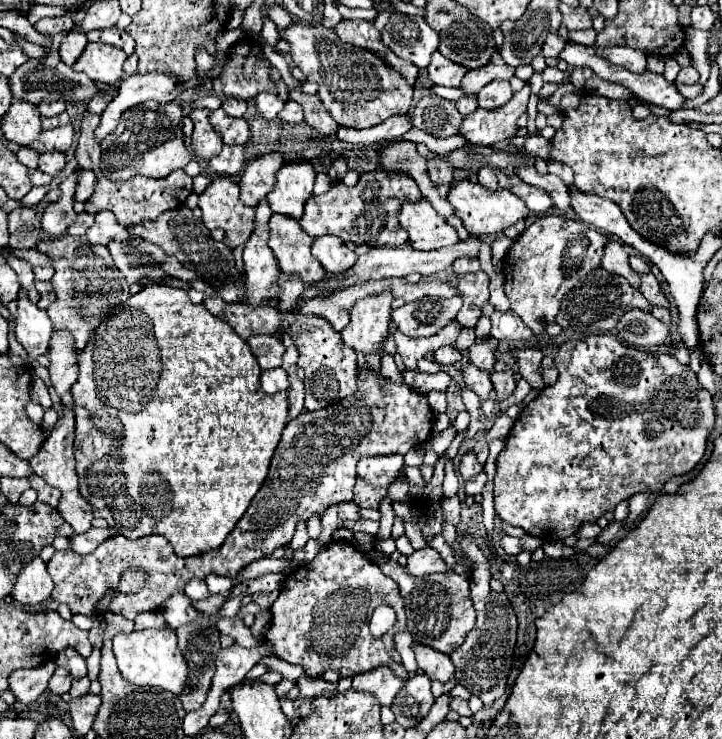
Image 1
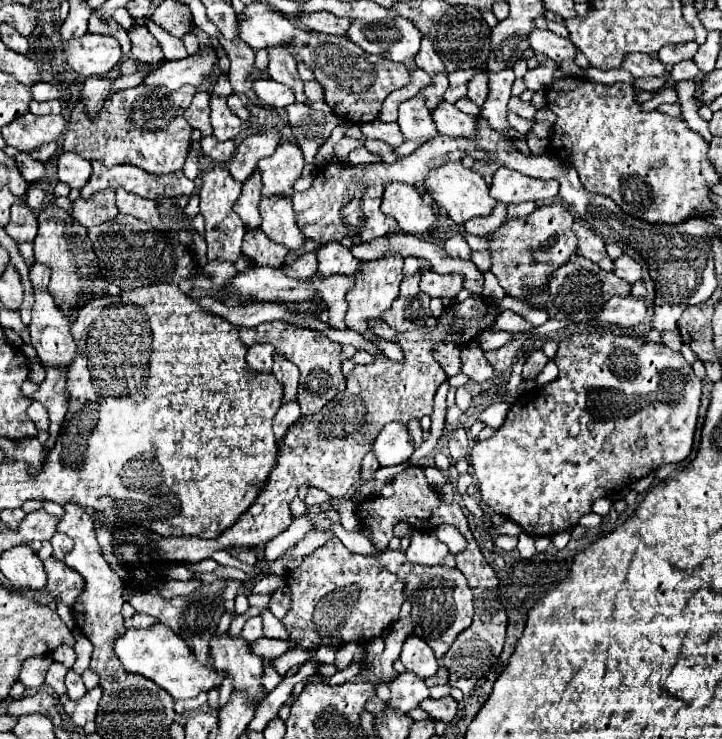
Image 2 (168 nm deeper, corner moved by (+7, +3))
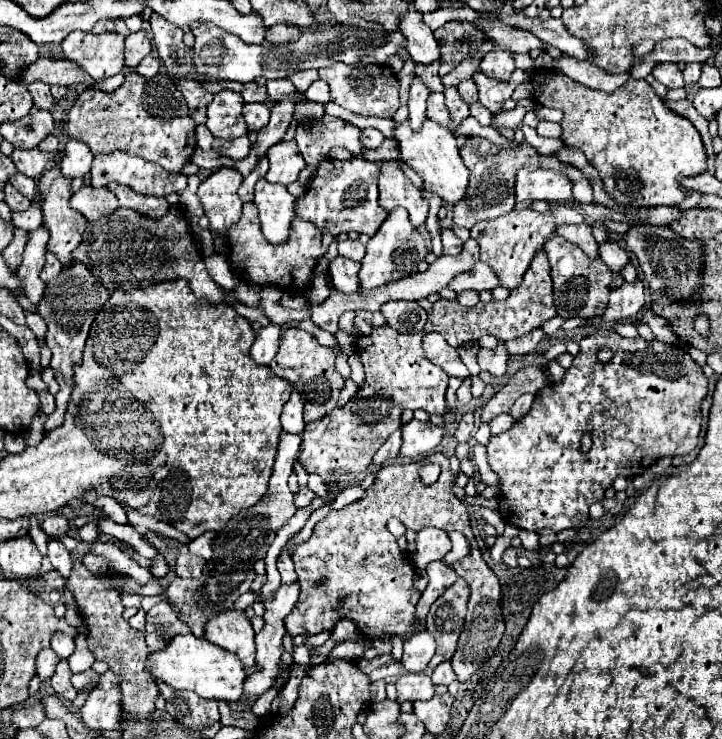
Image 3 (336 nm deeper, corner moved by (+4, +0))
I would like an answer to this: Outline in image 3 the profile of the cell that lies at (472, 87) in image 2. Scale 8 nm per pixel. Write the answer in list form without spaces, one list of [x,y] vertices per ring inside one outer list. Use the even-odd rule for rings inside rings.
[[[469,79],[469,81],[461,81],[459,83],[459,93],[461,93],[461,97],[463,97],[463,101],[465,103],[475,103],[477,99],[479,99],[479,93],[477,93],[477,85],[475,85],[475,81],[473,79]]]

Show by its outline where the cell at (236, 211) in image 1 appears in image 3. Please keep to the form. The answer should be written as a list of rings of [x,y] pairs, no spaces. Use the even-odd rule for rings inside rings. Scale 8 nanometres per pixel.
[[[221,167],[213,175],[209,175],[197,189],[197,197],[203,203],[205,215],[209,217],[211,231],[217,233],[223,241],[221,249],[223,257],[229,257],[231,253],[227,231],[241,217],[243,201],[237,195],[241,181],[243,181],[241,173],[235,173],[235,169],[229,167]]]

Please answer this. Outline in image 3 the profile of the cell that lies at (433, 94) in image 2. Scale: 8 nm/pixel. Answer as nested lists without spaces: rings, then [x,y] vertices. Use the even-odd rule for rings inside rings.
[[[437,60],[435,63],[431,63],[431,65],[419,65],[419,67],[417,67],[419,79],[427,85],[429,91],[435,91],[435,93],[443,91],[443,83],[441,83],[441,77],[439,77],[438,73],[440,64],[441,61]]]

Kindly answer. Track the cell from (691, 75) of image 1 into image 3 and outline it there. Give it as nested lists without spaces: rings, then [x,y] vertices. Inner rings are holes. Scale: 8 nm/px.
[[[687,63],[683,69],[683,79],[687,85],[695,85],[701,75],[701,65],[699,63]]]

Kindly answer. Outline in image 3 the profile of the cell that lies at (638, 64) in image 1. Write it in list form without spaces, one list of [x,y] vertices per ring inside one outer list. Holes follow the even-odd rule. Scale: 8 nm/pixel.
[[[659,63],[659,65],[653,65],[653,71],[651,75],[663,83],[665,87],[669,89],[677,89],[677,87],[685,87],[685,81],[683,81],[683,75],[679,71],[679,67],[675,63]]]

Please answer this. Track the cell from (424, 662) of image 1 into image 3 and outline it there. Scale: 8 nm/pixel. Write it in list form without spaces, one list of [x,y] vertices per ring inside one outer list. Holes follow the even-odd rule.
[[[423,631],[417,633],[417,637],[411,637],[411,641],[405,641],[401,663],[409,673],[423,673],[433,655],[435,655],[435,641],[427,631]]]

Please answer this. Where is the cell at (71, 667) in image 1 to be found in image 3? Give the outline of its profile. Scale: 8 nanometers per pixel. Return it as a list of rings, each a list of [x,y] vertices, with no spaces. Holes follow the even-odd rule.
[[[55,633],[55,637],[51,639],[51,649],[59,655],[59,659],[67,659],[75,651],[75,643],[69,635]]]

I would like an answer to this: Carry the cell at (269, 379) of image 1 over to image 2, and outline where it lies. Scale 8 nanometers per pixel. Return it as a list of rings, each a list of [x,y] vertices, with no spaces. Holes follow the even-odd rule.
[[[254,344],[246,352],[246,362],[256,372],[270,372],[272,370],[272,358],[274,358],[274,346],[272,344]]]

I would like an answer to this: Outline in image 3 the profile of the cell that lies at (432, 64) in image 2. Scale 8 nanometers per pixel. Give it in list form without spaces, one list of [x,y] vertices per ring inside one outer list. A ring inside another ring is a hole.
[[[411,5],[407,15],[401,19],[399,31],[407,37],[407,53],[419,65],[429,65],[439,59],[439,43],[433,37],[433,31],[421,23],[421,13]]]

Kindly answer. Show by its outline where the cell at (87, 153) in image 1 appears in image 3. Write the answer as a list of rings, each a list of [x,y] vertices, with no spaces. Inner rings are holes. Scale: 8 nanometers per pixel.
[[[143,31],[139,33],[131,33],[127,39],[125,39],[125,65],[123,65],[123,73],[129,75],[131,67],[137,67],[137,63],[151,53],[151,43],[149,39],[145,37]]]

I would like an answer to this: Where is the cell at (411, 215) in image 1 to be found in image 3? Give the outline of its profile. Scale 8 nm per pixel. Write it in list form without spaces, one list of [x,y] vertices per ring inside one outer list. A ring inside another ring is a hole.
[[[381,163],[379,175],[379,205],[387,211],[403,207],[409,211],[409,221],[415,227],[425,225],[429,203],[421,197],[421,191],[401,173],[395,163]]]

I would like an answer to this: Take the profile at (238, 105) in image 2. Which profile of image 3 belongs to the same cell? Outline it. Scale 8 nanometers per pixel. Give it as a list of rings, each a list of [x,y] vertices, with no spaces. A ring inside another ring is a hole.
[[[245,103],[243,119],[249,125],[249,131],[259,131],[269,121],[269,107],[265,103]]]

